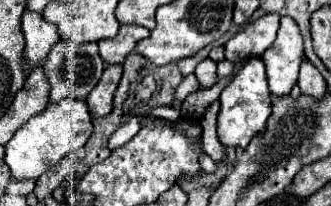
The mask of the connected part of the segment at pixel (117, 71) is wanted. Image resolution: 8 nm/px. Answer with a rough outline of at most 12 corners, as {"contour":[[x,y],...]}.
{"contour":[[106,66],[86,98],[92,116],[112,112],[122,66]]}

